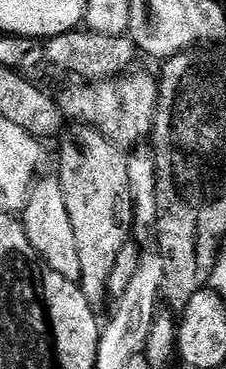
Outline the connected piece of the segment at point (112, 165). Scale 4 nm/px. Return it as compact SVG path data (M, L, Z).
M72 128L75 129L62 137L57 179L73 226L74 241L80 251L81 276L77 284L81 295L89 298L92 306L99 306L103 299L108 299L109 274L113 274L113 266L117 266L117 254L128 247L131 224L136 223L128 159L123 158L119 153L122 151L96 128Z

